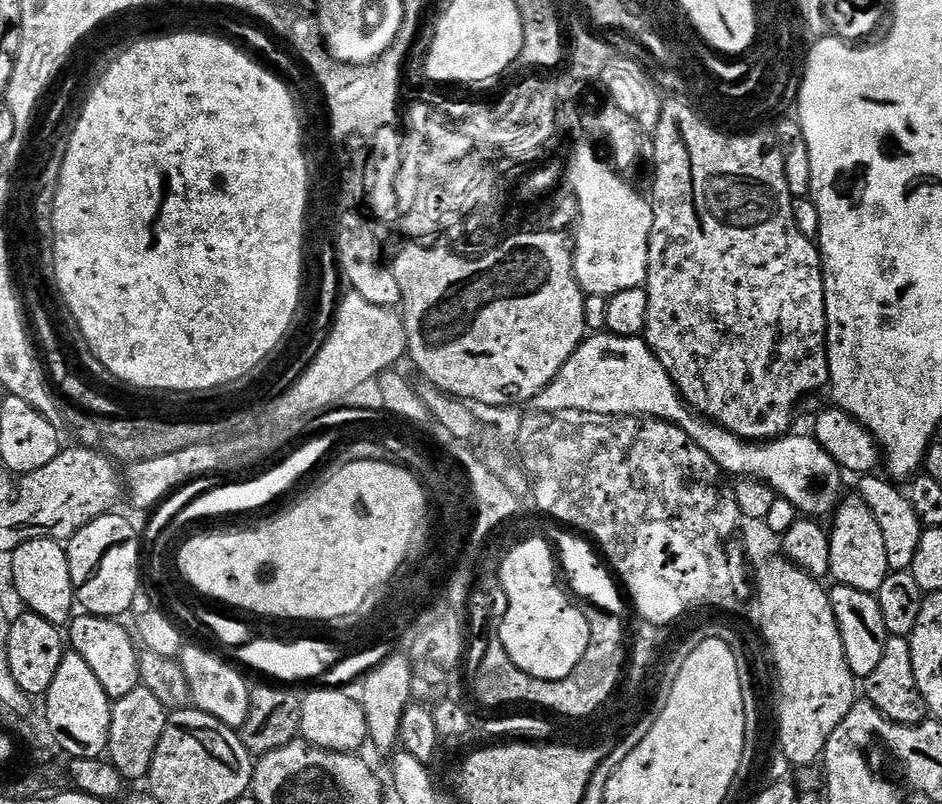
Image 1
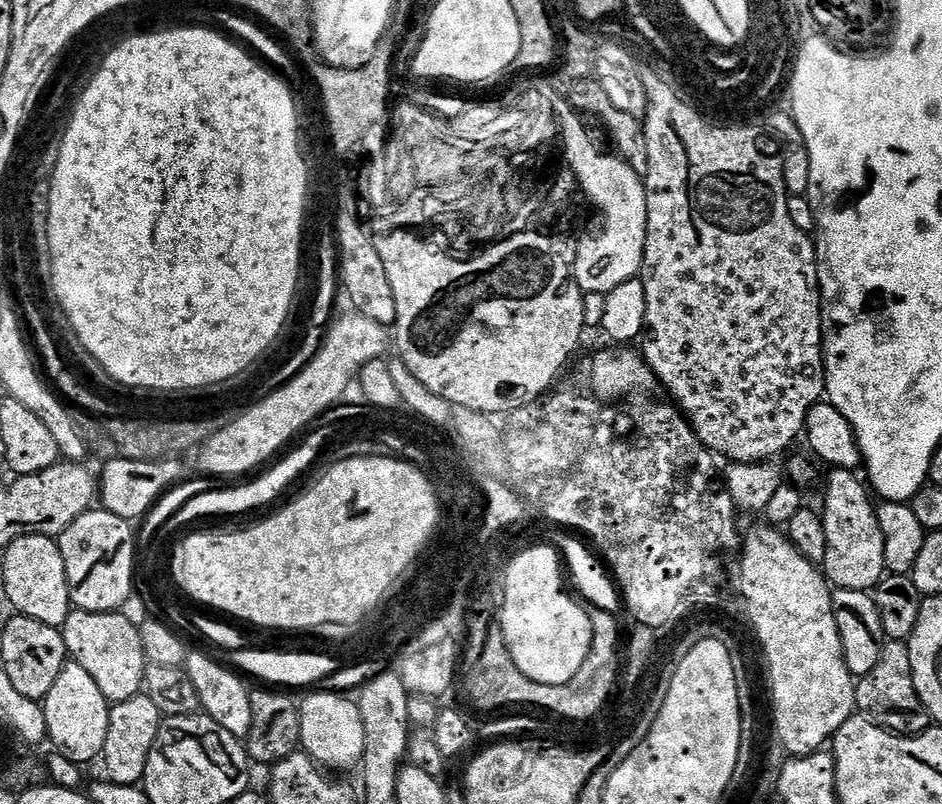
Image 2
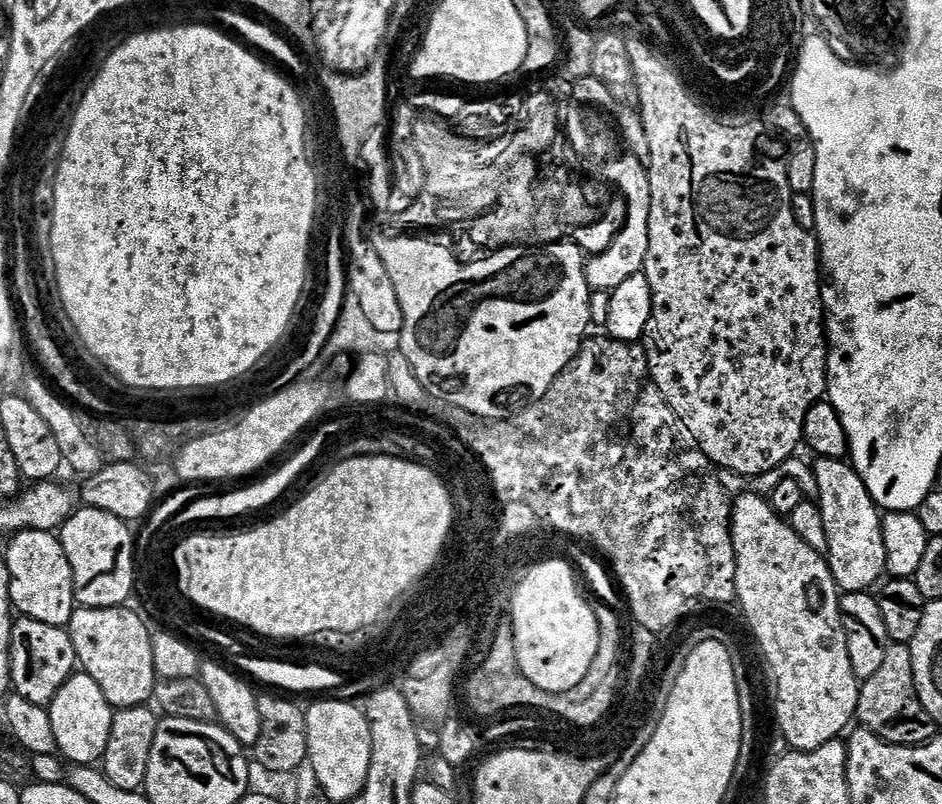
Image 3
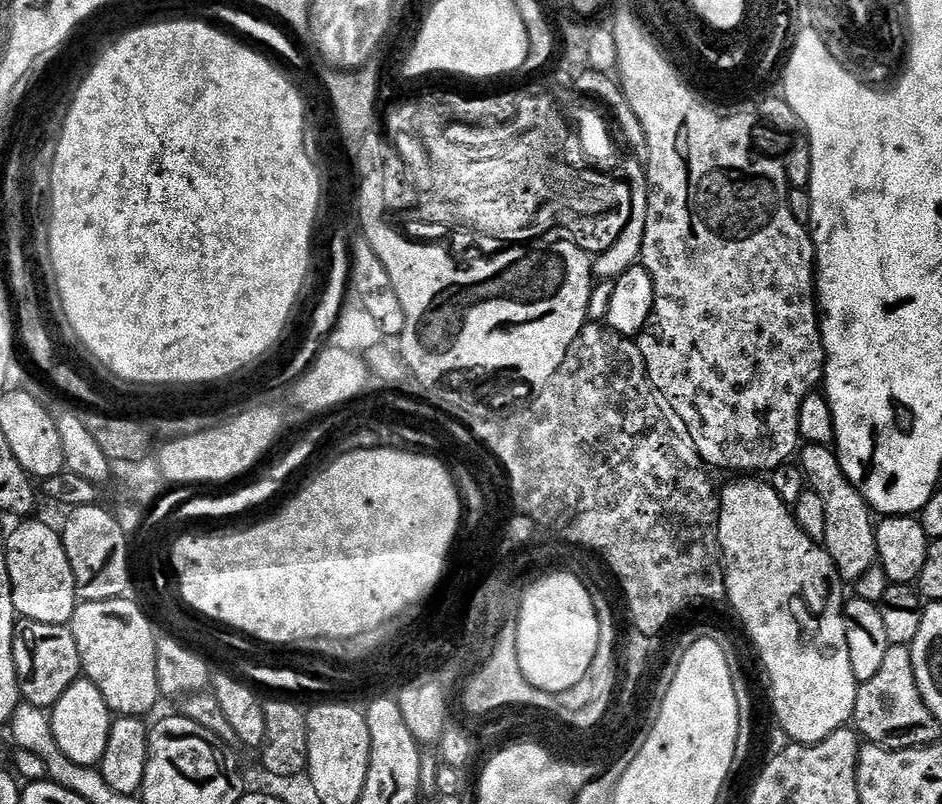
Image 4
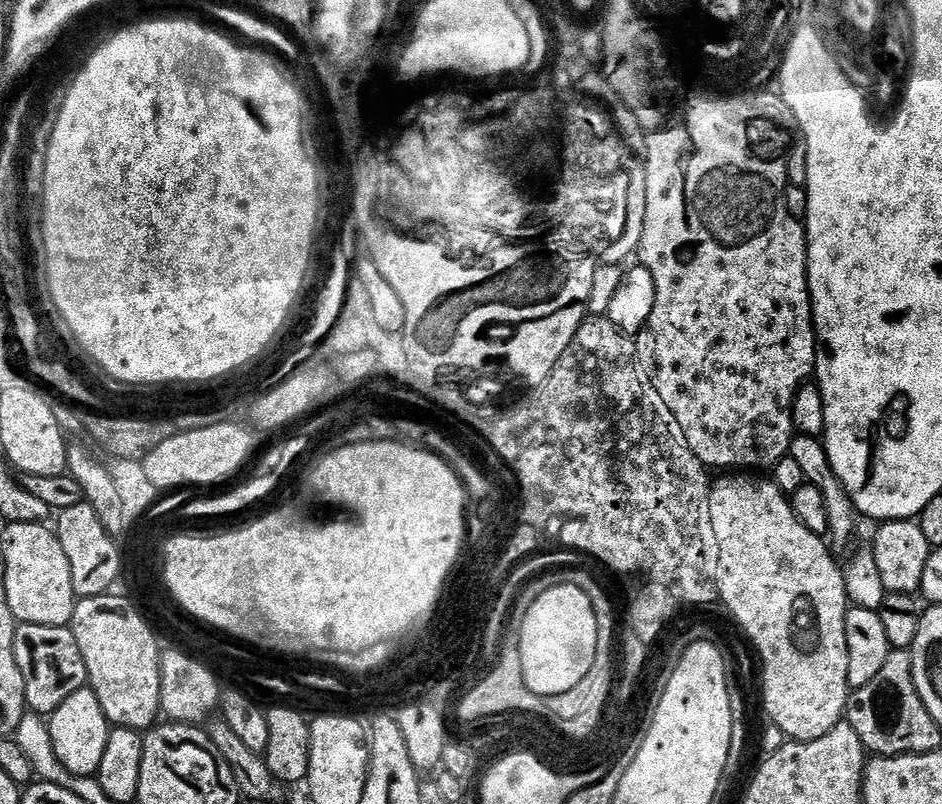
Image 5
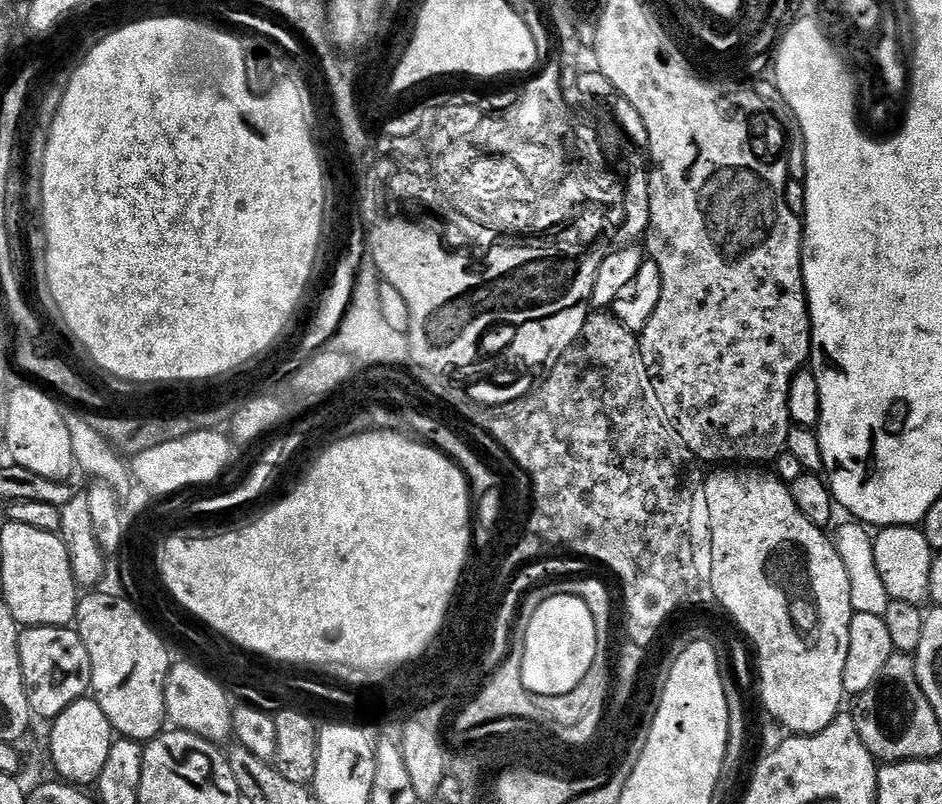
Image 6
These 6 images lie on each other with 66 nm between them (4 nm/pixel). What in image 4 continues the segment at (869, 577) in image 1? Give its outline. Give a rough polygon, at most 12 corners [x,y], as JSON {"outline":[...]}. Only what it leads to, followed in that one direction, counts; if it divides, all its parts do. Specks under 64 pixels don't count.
{"outline":[[829,445],[798,464],[824,503],[822,543],[843,581],[878,560],[873,513]]}

